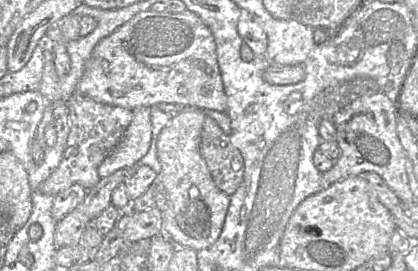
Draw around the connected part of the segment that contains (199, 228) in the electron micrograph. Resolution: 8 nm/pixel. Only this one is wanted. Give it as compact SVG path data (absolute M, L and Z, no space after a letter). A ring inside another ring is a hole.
M186 107L173 115L157 140L157 155L161 165L158 181L165 187L168 198L162 210L162 233L176 247L195 251L211 247L219 238L230 196L216 186L200 151L201 132L205 111Z

